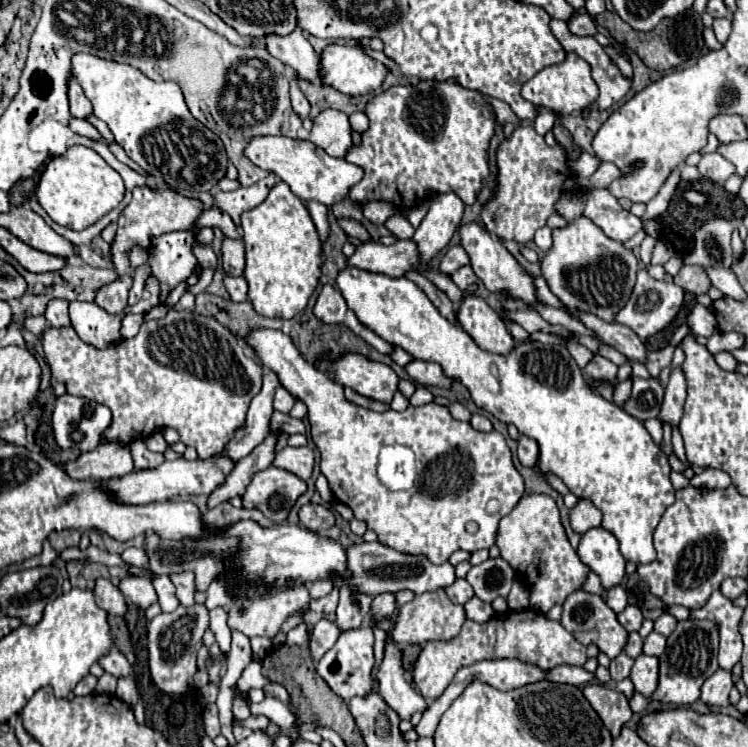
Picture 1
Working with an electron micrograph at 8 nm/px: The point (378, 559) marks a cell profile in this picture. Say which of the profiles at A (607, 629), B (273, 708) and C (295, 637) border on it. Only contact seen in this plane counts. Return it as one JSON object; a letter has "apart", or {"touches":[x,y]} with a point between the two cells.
{"A":"apart","B":"apart","C":"apart"}

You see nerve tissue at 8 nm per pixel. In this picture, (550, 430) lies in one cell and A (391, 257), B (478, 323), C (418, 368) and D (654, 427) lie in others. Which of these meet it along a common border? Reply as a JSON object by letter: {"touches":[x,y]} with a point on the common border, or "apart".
{"A":{"touches":[374,272]},"B":{"touches":[479,346]},"C":{"touches":[438,364]},"D":{"touches":[650,435]}}

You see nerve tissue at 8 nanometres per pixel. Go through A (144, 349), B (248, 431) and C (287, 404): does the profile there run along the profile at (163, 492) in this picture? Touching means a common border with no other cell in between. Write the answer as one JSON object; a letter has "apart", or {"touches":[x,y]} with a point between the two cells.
{"A":{"touches":[208,458]},"B":{"touches":[228,458]},"C":"apart"}

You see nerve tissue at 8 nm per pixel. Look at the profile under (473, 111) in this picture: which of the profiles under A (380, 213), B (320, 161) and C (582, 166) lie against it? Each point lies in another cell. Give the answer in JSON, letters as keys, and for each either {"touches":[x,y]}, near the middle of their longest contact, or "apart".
{"A":{"touches":[381,200]},"B":{"touches":[356,166]},"C":"apart"}

